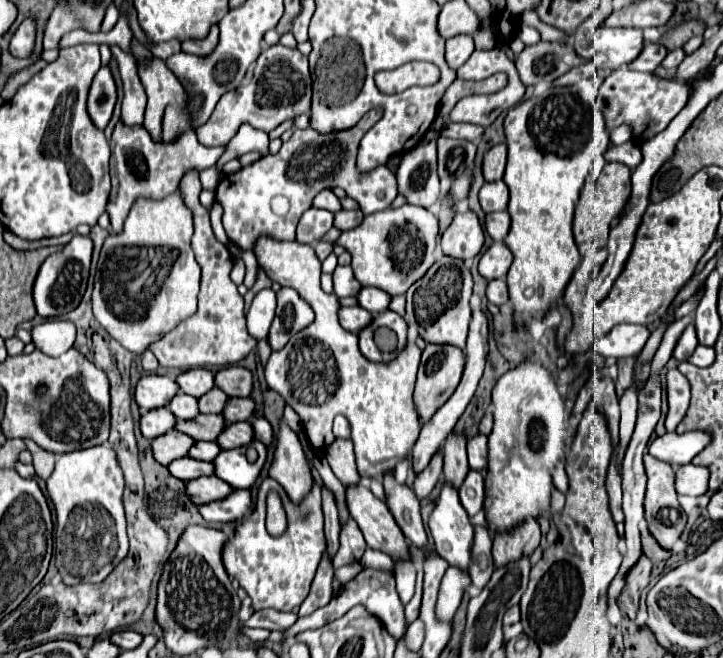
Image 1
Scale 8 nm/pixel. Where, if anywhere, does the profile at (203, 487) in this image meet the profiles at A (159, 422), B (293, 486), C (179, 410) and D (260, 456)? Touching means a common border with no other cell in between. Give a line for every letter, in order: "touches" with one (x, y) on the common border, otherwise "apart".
A: apart
B: apart
C: apart
D: touches (223, 481)

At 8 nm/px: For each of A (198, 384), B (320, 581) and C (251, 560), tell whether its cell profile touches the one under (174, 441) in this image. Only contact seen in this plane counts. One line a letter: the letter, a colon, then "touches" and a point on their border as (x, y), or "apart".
A: apart
B: apart
C: apart

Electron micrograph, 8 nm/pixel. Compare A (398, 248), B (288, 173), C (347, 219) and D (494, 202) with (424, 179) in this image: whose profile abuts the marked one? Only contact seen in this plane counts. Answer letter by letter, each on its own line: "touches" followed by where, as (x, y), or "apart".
A: touches (420, 205)
B: touches (396, 183)
C: apart
D: apart

